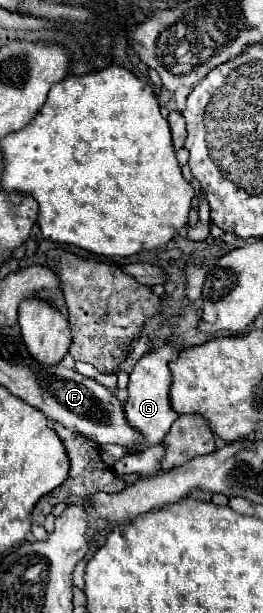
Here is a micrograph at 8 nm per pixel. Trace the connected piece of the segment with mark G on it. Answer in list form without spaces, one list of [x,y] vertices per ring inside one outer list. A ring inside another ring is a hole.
[[[164,342],[160,348],[146,352],[134,366],[134,370],[130,372],[130,382],[128,382],[128,400],[124,404],[126,410],[126,418],[130,420],[130,424],[134,428],[138,428],[148,444],[158,444],[164,440],[166,432],[170,430],[172,422],[178,418],[178,412],[170,406],[170,384],[172,384],[172,372],[168,368],[168,364],[178,358],[182,352],[182,346],[178,346],[176,342]]]

